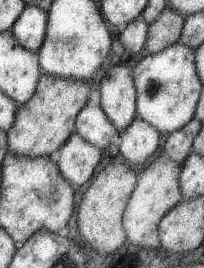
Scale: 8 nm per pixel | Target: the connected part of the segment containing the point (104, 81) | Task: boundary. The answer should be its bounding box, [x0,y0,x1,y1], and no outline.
[97,62,137,130]

